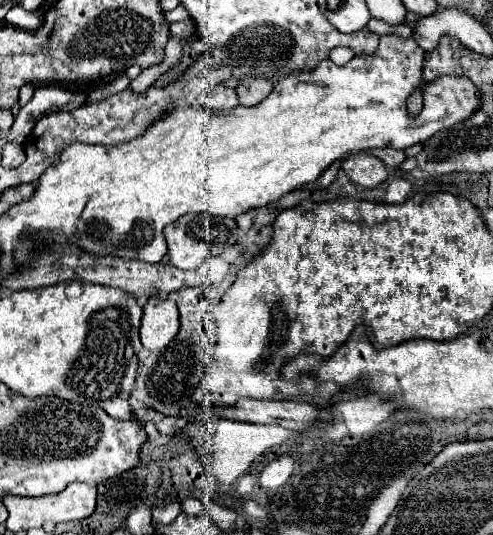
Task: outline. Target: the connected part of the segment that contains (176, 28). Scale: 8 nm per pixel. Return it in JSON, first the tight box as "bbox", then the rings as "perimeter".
{"bbox":[169,22,195,40],"perimeter":[[[175,22],[169,26],[171,28],[171,36],[173,38],[181,38],[181,40],[187,40],[193,36],[195,28],[193,28],[193,22]]]}

